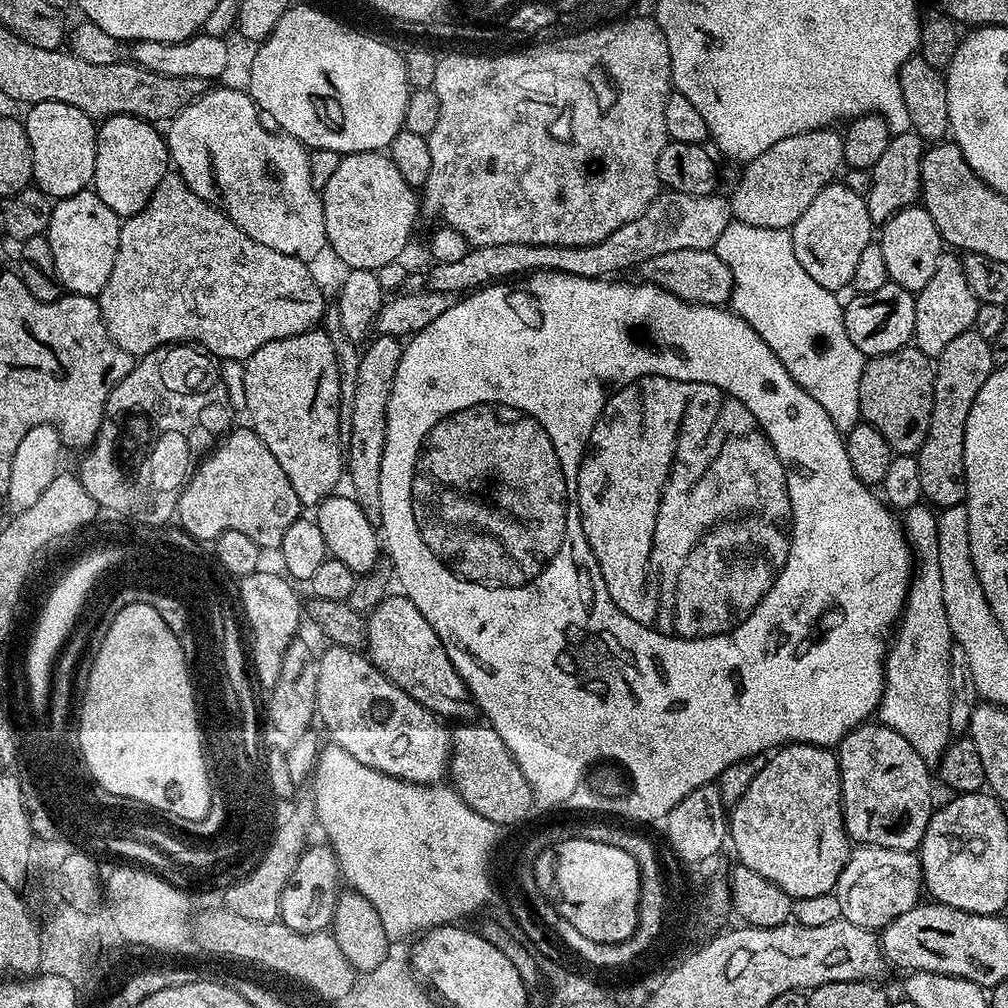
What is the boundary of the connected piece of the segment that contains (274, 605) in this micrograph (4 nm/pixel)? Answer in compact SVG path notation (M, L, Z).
M260 580L257 584L244 582L240 588L240 604L244 607L244 616L252 627L252 652L250 648L250 662L256 667L256 676L264 690L270 690L274 682L278 682L278 670L282 670L282 658L292 640L297 639L300 628L300 612L290 605L296 600L296 592L288 590L274 590L272 581Z

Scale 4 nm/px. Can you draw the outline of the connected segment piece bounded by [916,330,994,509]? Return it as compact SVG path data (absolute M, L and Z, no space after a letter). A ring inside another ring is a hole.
M974 330L958 334L949 342L946 350L935 357L936 381L934 382L934 410L930 414L930 430L916 456L918 470L922 470L923 499L937 509L964 504L966 494L966 466L964 465L964 443L966 442L966 417L978 390L994 371L992 346Z

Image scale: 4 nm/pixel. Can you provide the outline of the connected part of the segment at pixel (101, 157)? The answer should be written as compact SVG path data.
M111 116L109 120L99 125L96 133L96 165L92 184L98 198L114 210L114 214L127 218L138 214L146 206L146 202L154 194L158 182L162 182L165 172L170 168L168 146L163 135L155 132L153 125L146 120L139 120L133 116Z

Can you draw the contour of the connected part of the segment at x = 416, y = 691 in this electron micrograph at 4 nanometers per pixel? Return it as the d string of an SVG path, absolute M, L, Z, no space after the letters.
M389 594L367 613L366 655L372 665L394 682L410 698L417 700L441 718L452 722L468 722L478 709L467 686L450 662L434 626L422 618L422 610L403 594Z

